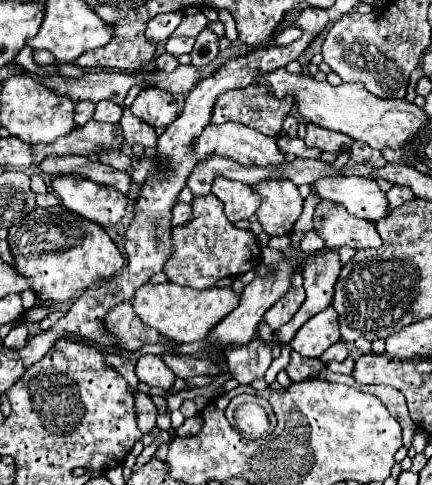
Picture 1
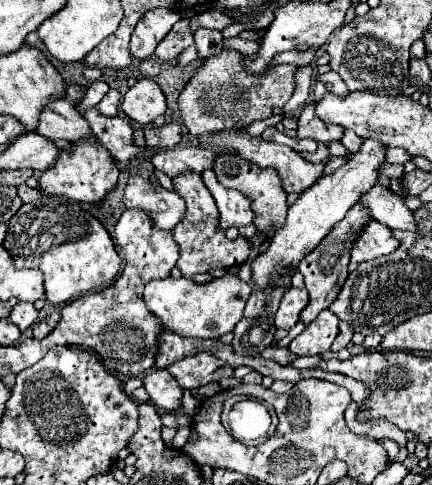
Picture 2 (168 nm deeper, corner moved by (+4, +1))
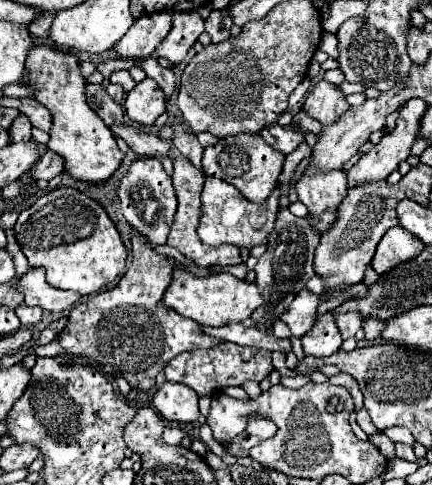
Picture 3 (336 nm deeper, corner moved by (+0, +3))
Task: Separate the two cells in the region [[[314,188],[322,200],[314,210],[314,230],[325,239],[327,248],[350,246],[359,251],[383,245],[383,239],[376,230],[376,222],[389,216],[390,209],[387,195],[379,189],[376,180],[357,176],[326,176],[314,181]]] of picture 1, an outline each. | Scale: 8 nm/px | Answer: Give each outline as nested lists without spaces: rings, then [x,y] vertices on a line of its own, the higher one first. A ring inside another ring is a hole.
[[[326,176],[314,181],[314,188],[322,201],[325,200],[342,205],[349,213],[353,213],[358,218],[368,220],[368,222],[376,223],[390,214],[387,195],[379,189],[376,180],[357,176]]]
[[[323,200],[314,211],[314,230],[325,239],[327,248],[350,246],[359,251],[362,248],[380,248],[383,245],[376,223],[358,218],[342,205]]]

